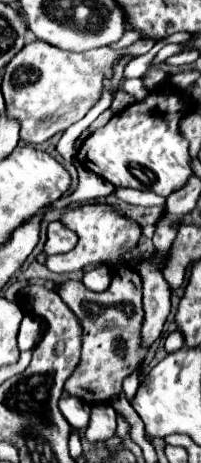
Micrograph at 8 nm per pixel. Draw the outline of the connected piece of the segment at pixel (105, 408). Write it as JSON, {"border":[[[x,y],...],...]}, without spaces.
{"border":[[[96,402],[92,406],[92,416],[90,416],[90,424],[88,424],[88,430],[86,430],[86,438],[90,442],[108,440],[114,432],[116,432],[114,408],[106,402]]]}

